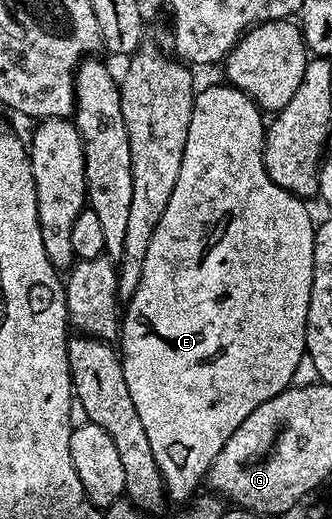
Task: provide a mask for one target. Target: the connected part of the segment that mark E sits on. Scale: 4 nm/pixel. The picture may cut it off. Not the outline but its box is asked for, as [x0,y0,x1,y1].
[121,85,316,500]

